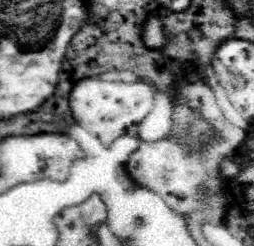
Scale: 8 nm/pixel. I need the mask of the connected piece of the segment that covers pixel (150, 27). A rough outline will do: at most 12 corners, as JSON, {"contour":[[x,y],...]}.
{"contour":[[157,18],[145,22],[145,46],[161,50],[169,38]]}

